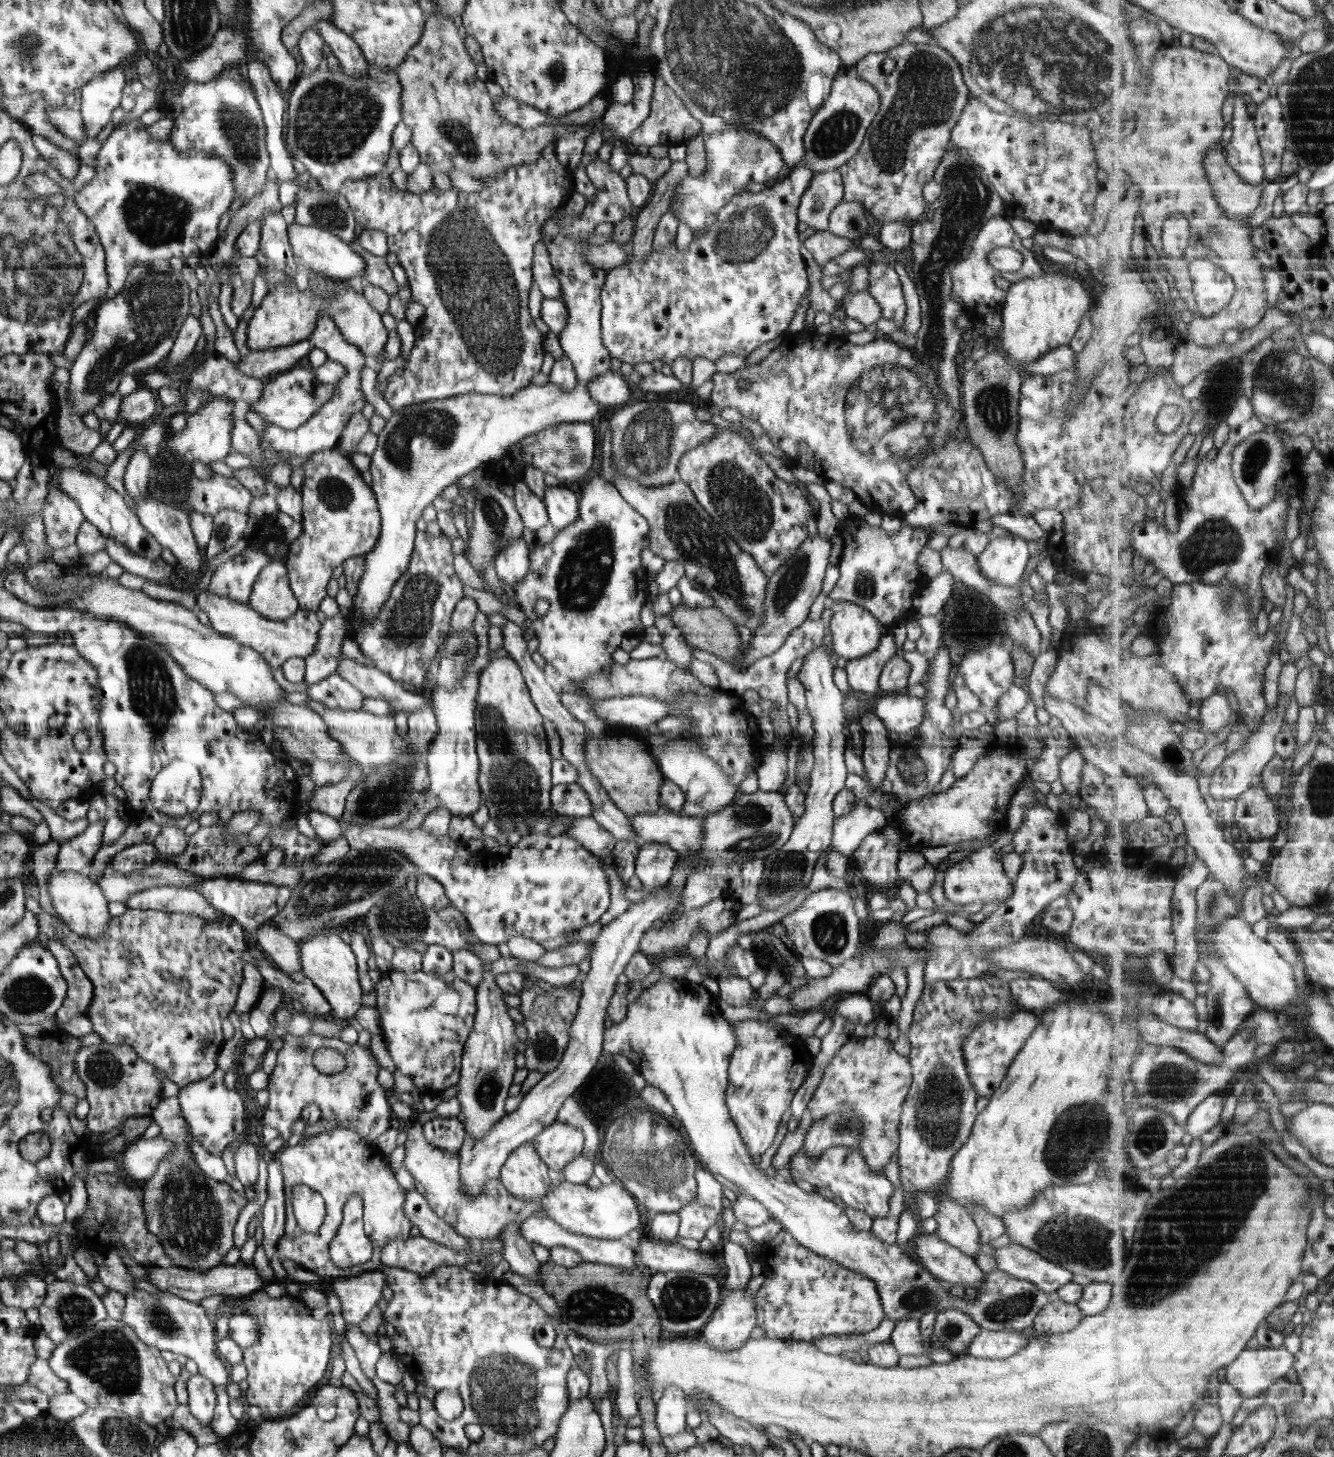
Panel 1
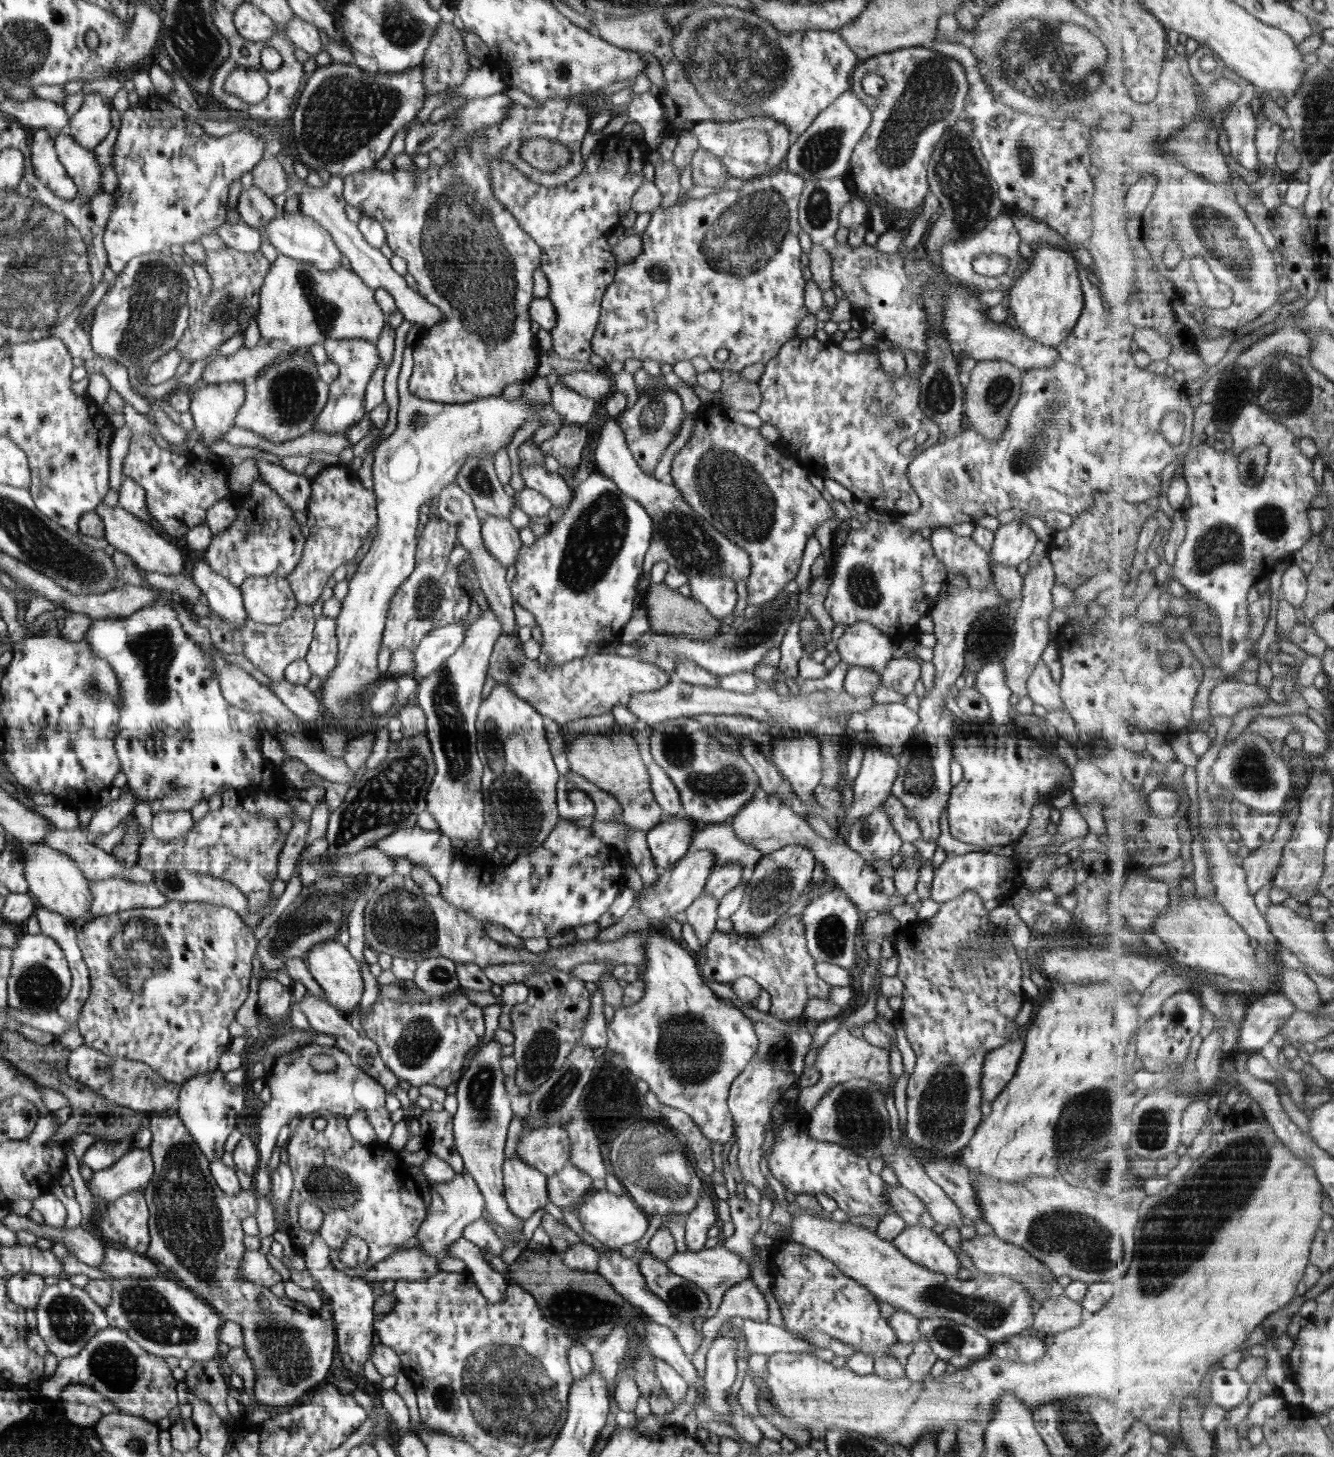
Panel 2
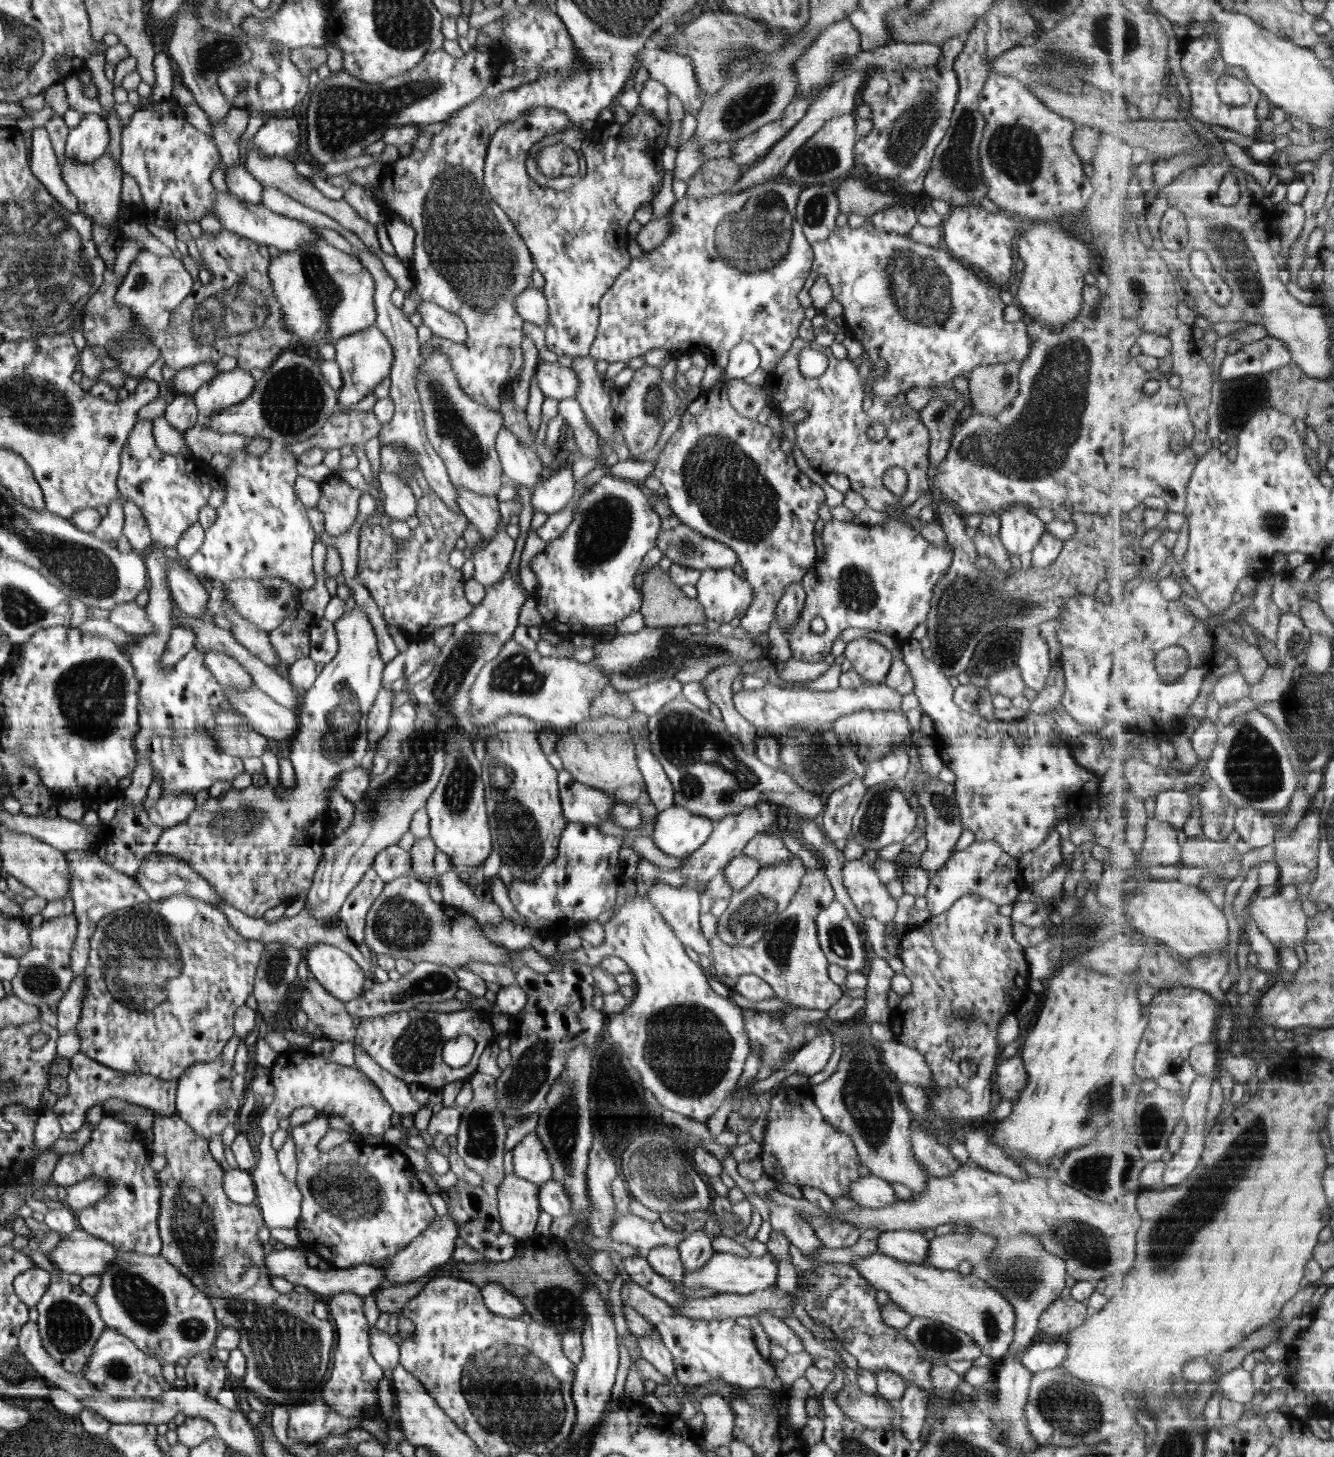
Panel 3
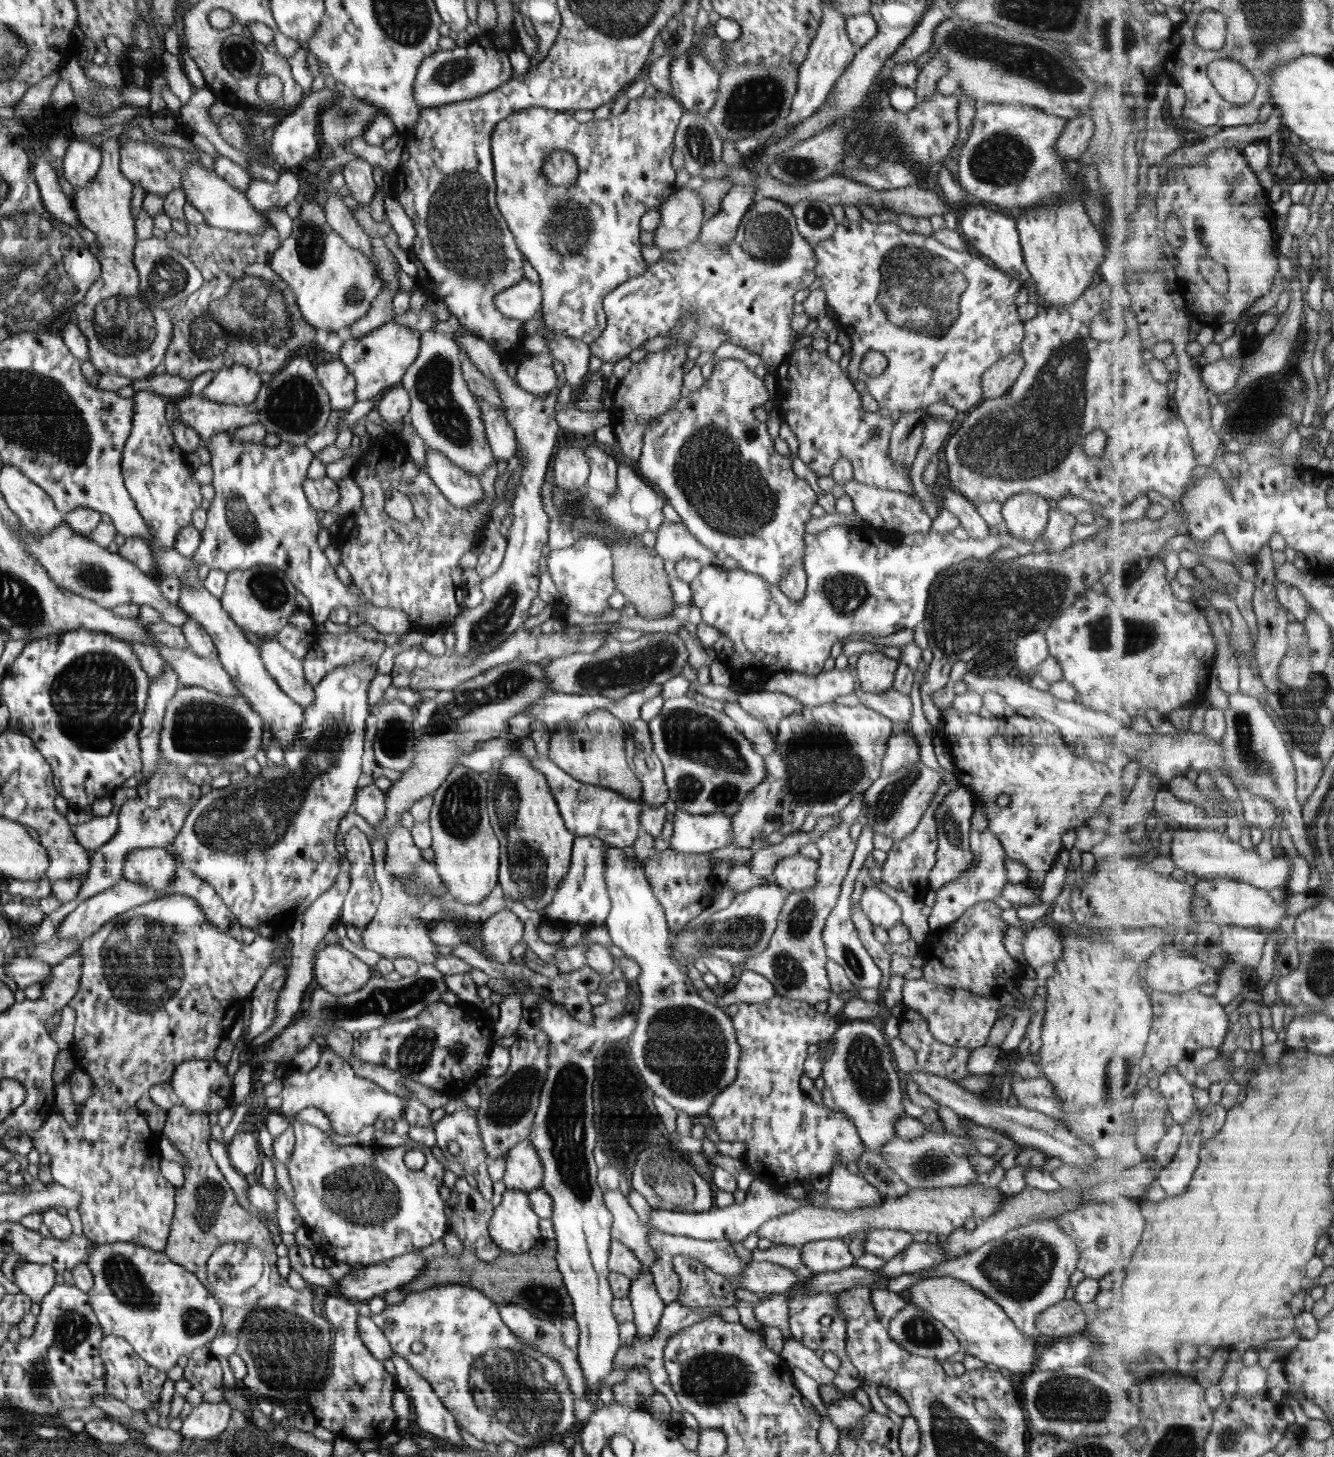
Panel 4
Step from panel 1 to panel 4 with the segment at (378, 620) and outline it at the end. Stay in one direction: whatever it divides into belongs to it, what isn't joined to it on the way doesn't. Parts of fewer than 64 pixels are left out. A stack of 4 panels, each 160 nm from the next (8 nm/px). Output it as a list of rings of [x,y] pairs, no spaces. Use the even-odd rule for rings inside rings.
[[[385,436],[380,441],[374,440],[370,449],[366,452],[358,452],[360,461],[356,462],[356,468],[351,475],[362,489],[364,501],[358,512],[348,512],[346,519],[341,523],[341,530],[337,534],[338,548],[341,550],[340,562],[343,564],[354,584],[364,592],[366,598],[372,601],[378,608],[392,608],[407,614],[412,628],[419,627],[428,633],[443,626],[449,626],[466,606],[465,594],[468,591],[466,581],[462,579],[463,569],[458,565],[458,560],[471,547],[480,545],[483,539],[483,530],[490,520],[488,512],[503,501],[503,496],[509,493],[509,477],[514,470],[510,468],[496,477],[496,499],[486,501],[484,498],[476,506],[471,506],[468,511],[453,508],[448,499],[438,488],[424,488],[420,486],[420,474],[422,470],[417,468],[407,452],[404,442],[398,438]],[[390,490],[399,490],[410,499],[415,512],[414,519],[408,524],[400,524],[390,518],[383,511],[384,494],[390,494]]]

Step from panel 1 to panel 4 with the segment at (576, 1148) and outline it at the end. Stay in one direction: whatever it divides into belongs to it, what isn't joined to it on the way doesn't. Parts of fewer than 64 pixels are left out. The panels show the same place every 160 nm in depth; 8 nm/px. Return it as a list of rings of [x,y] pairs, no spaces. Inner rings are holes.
[[[530,1140],[518,1141],[507,1151],[504,1159],[506,1168],[503,1181],[507,1189],[529,1193],[541,1186],[545,1168]]]

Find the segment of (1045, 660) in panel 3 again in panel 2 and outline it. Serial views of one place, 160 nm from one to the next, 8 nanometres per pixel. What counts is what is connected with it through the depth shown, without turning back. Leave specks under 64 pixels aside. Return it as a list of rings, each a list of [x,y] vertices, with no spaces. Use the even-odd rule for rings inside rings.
[[[1042,659],[1037,662],[1035,669],[1029,674],[1026,688],[1032,702],[1040,704],[1047,711],[1065,709],[1065,712],[1068,712],[1060,696],[1059,686],[1054,684],[1050,669]]]

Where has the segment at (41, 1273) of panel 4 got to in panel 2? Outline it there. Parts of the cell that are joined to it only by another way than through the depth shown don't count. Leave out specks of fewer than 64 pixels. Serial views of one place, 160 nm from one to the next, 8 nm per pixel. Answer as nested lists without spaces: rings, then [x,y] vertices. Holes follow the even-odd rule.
[[[18,1273],[10,1277],[6,1284],[8,1297],[18,1306],[34,1309],[47,1287],[44,1279],[42,1275]]]

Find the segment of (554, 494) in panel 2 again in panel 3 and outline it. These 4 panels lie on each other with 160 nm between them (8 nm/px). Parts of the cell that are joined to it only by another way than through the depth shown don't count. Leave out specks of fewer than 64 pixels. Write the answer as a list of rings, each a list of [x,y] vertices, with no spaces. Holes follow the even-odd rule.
[[[504,426],[498,431],[494,448],[503,474],[522,486],[535,488],[542,480],[550,478],[553,474],[549,467],[542,466],[536,449],[524,447],[524,444],[518,442],[516,436]]]

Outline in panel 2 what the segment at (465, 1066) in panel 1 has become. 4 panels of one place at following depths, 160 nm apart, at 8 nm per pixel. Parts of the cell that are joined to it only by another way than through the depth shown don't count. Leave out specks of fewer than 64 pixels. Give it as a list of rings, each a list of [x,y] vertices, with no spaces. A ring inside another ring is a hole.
[[[494,1037],[479,1046],[466,1072],[457,1082],[455,1095],[458,1107],[452,1119],[453,1141],[465,1169],[472,1175],[484,1197],[485,1210],[489,1216],[507,1232],[521,1232],[524,1220],[509,1209],[503,1187],[506,1133],[514,1112],[511,1107],[511,1096],[504,1087],[506,1074],[501,1065],[502,1046]]]

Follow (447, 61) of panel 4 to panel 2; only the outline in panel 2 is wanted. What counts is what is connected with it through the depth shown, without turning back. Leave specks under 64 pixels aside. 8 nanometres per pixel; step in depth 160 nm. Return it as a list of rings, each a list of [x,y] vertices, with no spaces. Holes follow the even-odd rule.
[[[355,64],[317,66],[300,93],[296,112],[291,112],[300,162],[342,178],[375,168],[396,132],[424,106],[424,95],[421,65],[402,73],[368,73]]]

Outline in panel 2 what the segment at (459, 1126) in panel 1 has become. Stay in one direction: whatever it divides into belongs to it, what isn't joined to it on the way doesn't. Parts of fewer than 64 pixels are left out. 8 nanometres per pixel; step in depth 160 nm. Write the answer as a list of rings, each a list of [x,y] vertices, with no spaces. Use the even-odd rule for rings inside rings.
[[[426,1110],[418,1117],[421,1124],[423,1148],[431,1155],[447,1162],[456,1173],[461,1173],[465,1166],[458,1156],[453,1141],[453,1114],[442,1111]]]

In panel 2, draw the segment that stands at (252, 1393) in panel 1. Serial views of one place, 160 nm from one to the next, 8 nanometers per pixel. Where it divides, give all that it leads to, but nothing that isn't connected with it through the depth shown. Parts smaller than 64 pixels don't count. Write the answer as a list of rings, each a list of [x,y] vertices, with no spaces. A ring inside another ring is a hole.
[[[177,1110],[160,1111],[159,1113],[154,1112],[151,1114],[149,1128],[153,1134],[149,1150],[153,1157],[155,1170],[152,1180],[144,1190],[144,1195],[149,1205],[149,1234],[151,1235],[151,1242],[146,1256],[155,1261],[161,1268],[164,1268],[172,1278],[180,1282],[184,1287],[187,1287],[194,1293],[198,1293],[200,1297],[205,1298],[211,1307],[219,1310],[218,1314],[221,1314],[222,1318],[225,1318],[227,1321],[234,1321],[242,1327],[244,1333],[243,1347],[251,1360],[254,1370],[254,1396],[256,1397],[256,1403],[259,1407],[266,1410],[281,1411],[299,1405],[304,1396],[315,1393],[323,1385],[326,1375],[330,1372],[330,1368],[332,1368],[332,1362],[334,1362],[334,1346],[336,1346],[334,1325],[332,1325],[331,1322],[326,1322],[318,1316],[317,1311],[308,1308],[303,1303],[288,1299],[287,1296],[279,1297],[278,1295],[272,1294],[272,1292],[268,1290],[268,1287],[264,1288],[266,1294],[254,1294],[256,1290],[262,1290],[262,1288],[258,1288],[258,1284],[254,1282],[248,1282],[244,1278],[241,1278],[240,1272],[242,1262],[244,1262],[242,1254],[244,1254],[244,1250],[246,1250],[246,1248],[242,1246],[242,1238],[244,1238],[244,1234],[242,1234],[242,1220],[248,1218],[250,1215],[254,1215],[254,1212],[256,1212],[256,1196],[254,1196],[256,1190],[252,1188],[247,1191],[248,1196],[242,1196],[242,1192],[238,1195],[228,1195],[226,1192],[222,1192],[219,1186],[216,1186],[217,1182],[214,1182],[215,1178],[212,1178],[212,1174],[210,1174],[210,1170],[208,1170],[208,1166],[211,1166],[211,1164],[208,1164],[205,1154],[201,1151],[201,1148],[197,1146],[197,1142],[194,1142],[193,1135],[189,1133],[189,1129],[185,1126],[185,1123],[182,1122],[181,1117],[177,1114]]]

